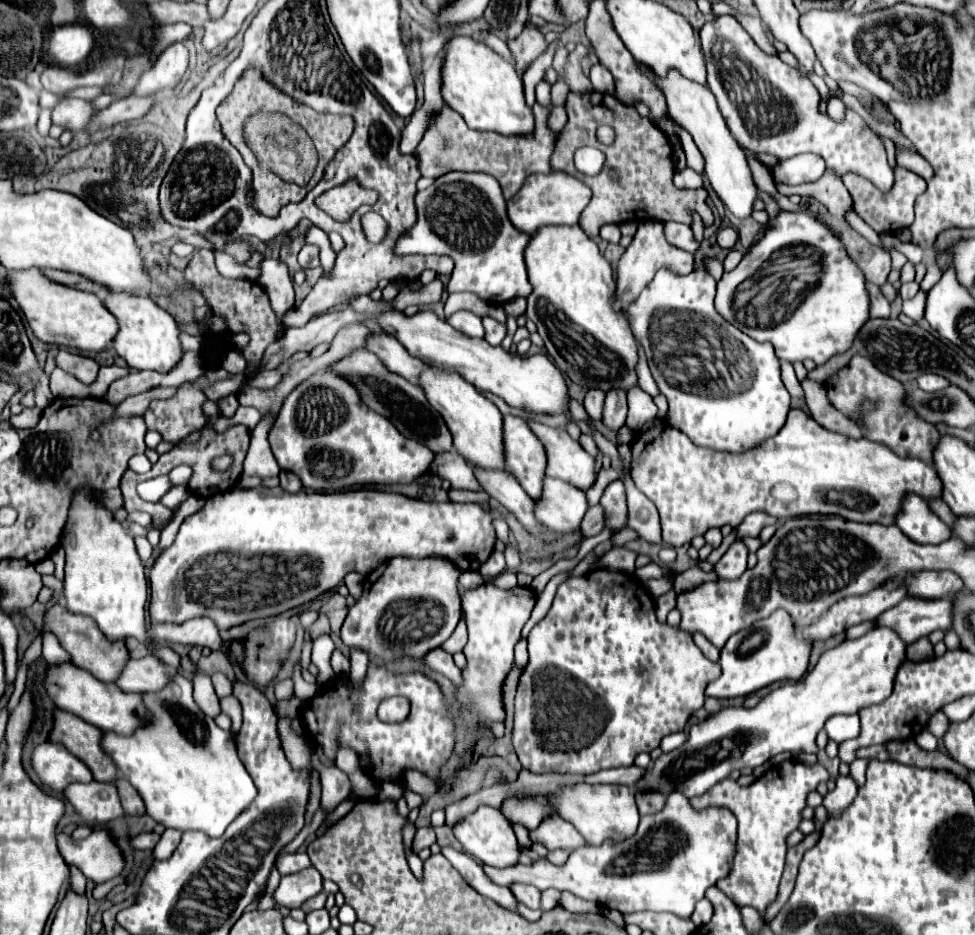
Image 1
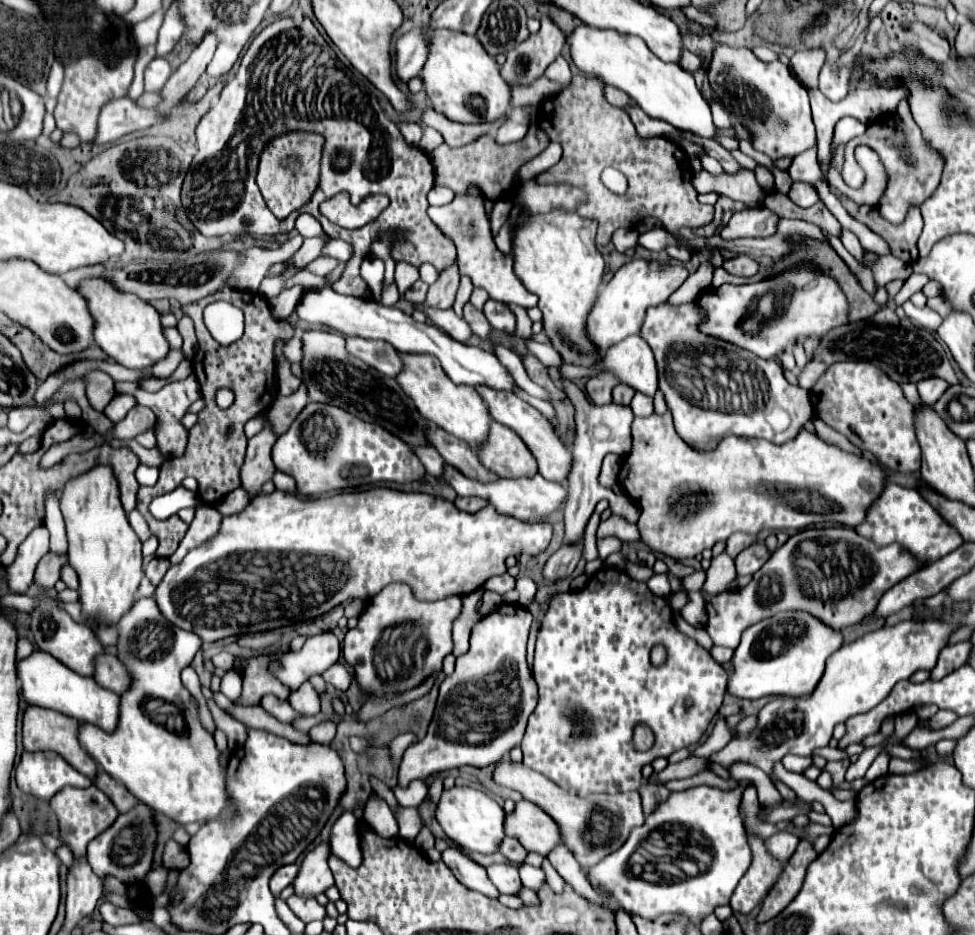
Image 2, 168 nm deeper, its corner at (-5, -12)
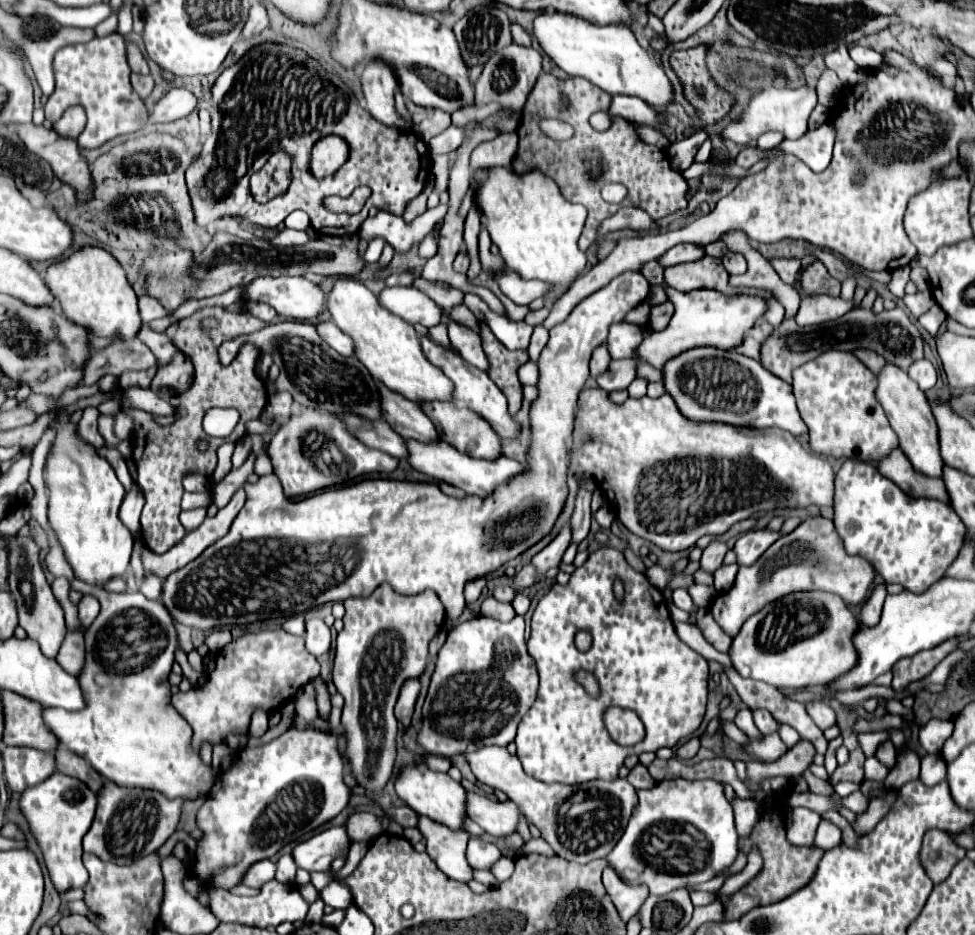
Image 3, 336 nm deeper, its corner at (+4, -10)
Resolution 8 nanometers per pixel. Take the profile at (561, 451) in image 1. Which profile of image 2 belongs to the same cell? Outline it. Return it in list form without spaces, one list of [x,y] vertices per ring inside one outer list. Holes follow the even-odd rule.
[[[477,388],[477,392],[485,400],[485,404],[487,404],[489,414],[493,416],[493,420],[501,422],[503,426],[511,428],[513,432],[517,432],[521,436],[521,440],[527,444],[527,448],[531,450],[533,458],[537,460],[539,474],[543,478],[547,478],[547,480],[563,484],[567,480],[567,474],[569,474],[569,468],[571,468],[571,452],[555,436],[555,430],[553,430],[551,422],[539,410],[535,410],[527,402],[519,400],[513,392],[497,392],[495,388]]]

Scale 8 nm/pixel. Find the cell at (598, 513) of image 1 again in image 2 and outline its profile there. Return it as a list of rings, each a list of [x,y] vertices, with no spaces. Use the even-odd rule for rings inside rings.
[[[579,542],[577,546],[561,546],[543,566],[543,578],[545,580],[551,580],[551,582],[557,582],[561,578],[567,578],[573,574],[577,562],[581,560],[581,546],[583,542]]]

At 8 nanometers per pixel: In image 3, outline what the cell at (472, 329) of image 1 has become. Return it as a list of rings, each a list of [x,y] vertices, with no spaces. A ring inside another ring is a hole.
[[[414,286],[384,288],[378,302],[392,314],[404,318],[408,324],[420,322],[426,328],[438,326],[442,322],[442,310],[424,292]]]

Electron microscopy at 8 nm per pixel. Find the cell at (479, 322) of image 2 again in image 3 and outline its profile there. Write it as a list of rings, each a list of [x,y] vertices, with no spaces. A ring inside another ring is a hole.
[[[418,278],[414,282],[414,286],[418,290],[422,290],[424,294],[428,294],[440,308],[450,310],[454,306],[460,306],[464,302],[464,294],[452,286],[444,286],[442,282],[424,282],[422,278]]]

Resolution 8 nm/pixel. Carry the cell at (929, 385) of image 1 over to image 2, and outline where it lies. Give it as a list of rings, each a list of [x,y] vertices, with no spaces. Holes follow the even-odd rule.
[[[937,376],[929,378],[929,380],[921,380],[917,384],[917,390],[919,390],[919,396],[925,404],[935,404],[939,400],[939,396],[949,388],[949,384]]]

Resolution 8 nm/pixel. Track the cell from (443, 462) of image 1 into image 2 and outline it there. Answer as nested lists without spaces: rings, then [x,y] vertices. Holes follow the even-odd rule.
[[[431,446],[413,448],[413,452],[415,452],[415,456],[421,460],[421,464],[425,466],[427,474],[441,478],[441,474],[443,474],[443,464],[445,464],[445,462],[443,462],[443,458],[439,456],[439,452],[437,452],[435,448],[431,448]]]

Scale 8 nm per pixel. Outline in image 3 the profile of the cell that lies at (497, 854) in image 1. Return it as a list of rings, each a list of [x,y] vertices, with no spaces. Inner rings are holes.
[[[426,764],[406,766],[400,772],[400,776],[396,778],[396,792],[418,814],[422,814],[422,816],[426,816],[434,822],[440,822],[440,824],[448,826],[454,832],[466,832],[464,820],[468,818],[468,814],[466,814],[466,800],[468,800],[466,796],[468,796],[468,792],[460,782],[452,780],[448,774],[432,772],[432,770],[426,768]]]

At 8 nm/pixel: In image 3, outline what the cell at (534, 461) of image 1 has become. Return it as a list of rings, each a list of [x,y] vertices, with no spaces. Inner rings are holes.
[[[432,402],[432,406],[422,406],[422,410],[432,418],[432,422],[436,422],[436,430],[444,434],[444,442],[452,444],[458,452],[468,454],[472,458],[484,458],[484,460],[498,460],[500,456],[504,456],[502,440],[500,436],[496,436],[494,428],[480,414],[474,414],[466,406],[458,408],[458,404],[448,406],[448,402],[446,404]]]

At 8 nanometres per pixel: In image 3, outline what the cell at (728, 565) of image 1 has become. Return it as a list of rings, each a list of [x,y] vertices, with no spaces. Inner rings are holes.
[[[750,530],[742,534],[734,544],[738,566],[752,566],[778,538],[780,532],[770,530]]]

